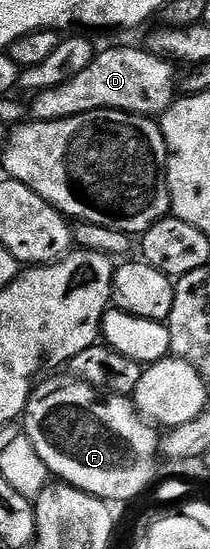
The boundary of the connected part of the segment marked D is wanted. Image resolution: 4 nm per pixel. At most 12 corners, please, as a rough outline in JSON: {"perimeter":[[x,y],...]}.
{"perimeter":[[143,49],[96,52],[36,92],[31,121],[114,111],[158,118],[176,66]]}

